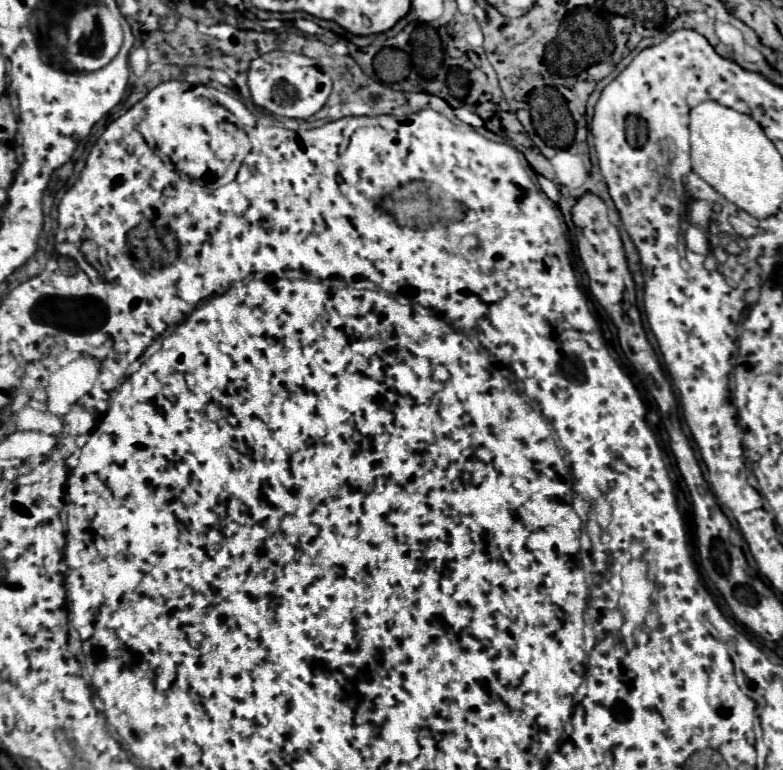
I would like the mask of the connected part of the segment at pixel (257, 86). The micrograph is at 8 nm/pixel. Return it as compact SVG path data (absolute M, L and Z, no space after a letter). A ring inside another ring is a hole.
M274 50L252 60L248 70L248 86L254 104L270 110L276 116L306 120L324 108L332 94L332 80L318 64L318 60L304 54Z

